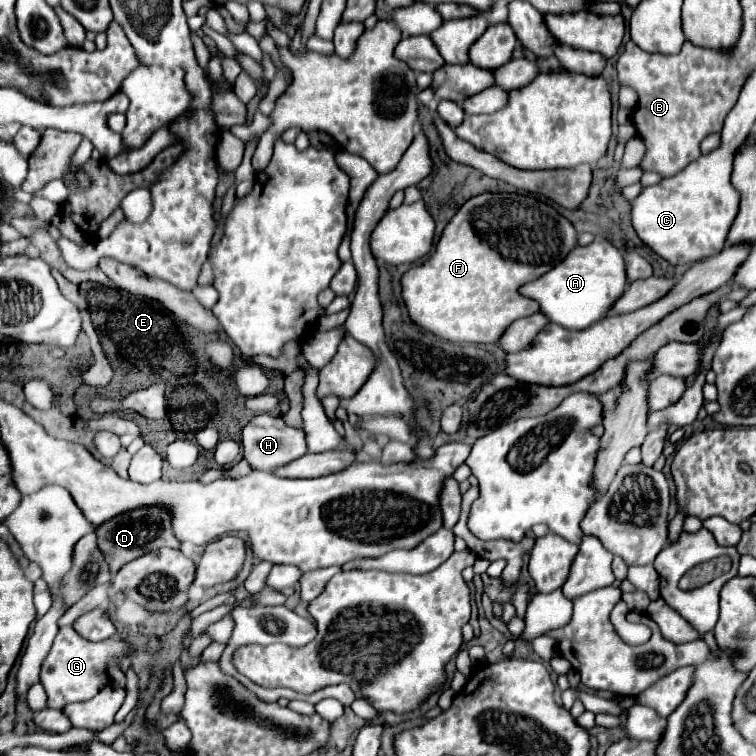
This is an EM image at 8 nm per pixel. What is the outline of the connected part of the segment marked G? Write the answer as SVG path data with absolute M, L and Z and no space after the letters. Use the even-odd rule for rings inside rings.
M71 626L61 628L49 656L41 666L41 684L47 692L47 706L61 710L73 702L91 700L105 686L109 676L109 664L121 668L123 664L131 664L133 656L135 656L135 646L117 636L107 638L103 642L89 642L81 638Z

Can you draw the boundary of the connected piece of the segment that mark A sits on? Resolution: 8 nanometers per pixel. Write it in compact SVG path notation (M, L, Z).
M597 238L587 246L577 246L561 264L545 276L523 284L519 292L521 296L537 300L539 310L549 318L549 322L565 328L589 328L607 316L613 302L623 294L625 284L625 260L621 250L611 242Z

